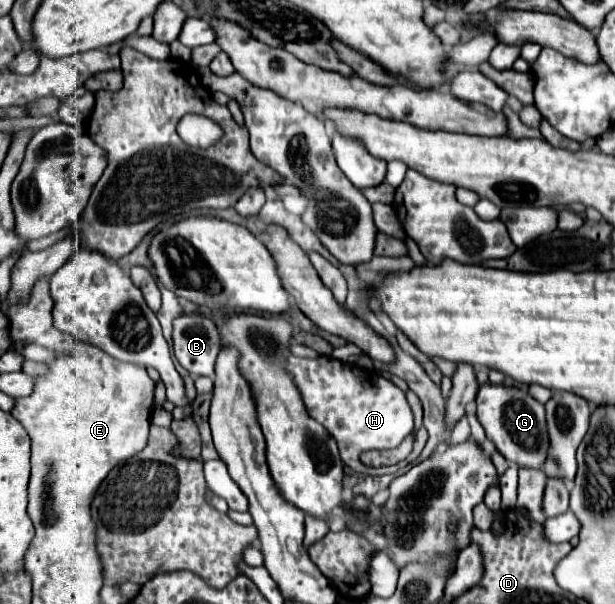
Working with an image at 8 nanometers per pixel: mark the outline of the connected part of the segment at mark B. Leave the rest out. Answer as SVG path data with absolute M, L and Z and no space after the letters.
M183 314L173 322L173 352L193 376L215 378L215 358L221 350L217 324L205 314Z

